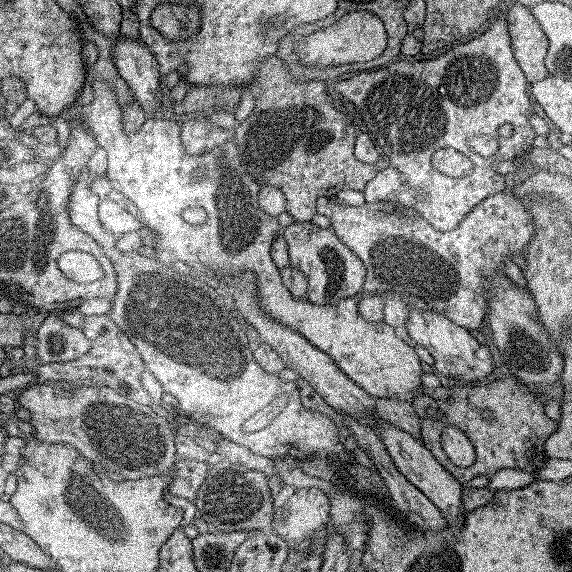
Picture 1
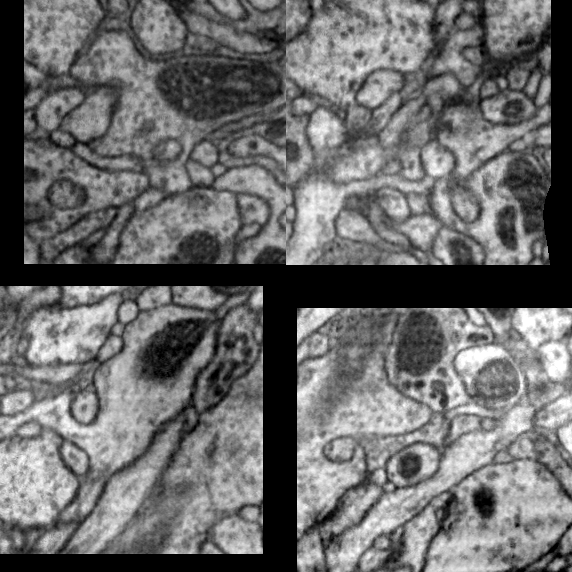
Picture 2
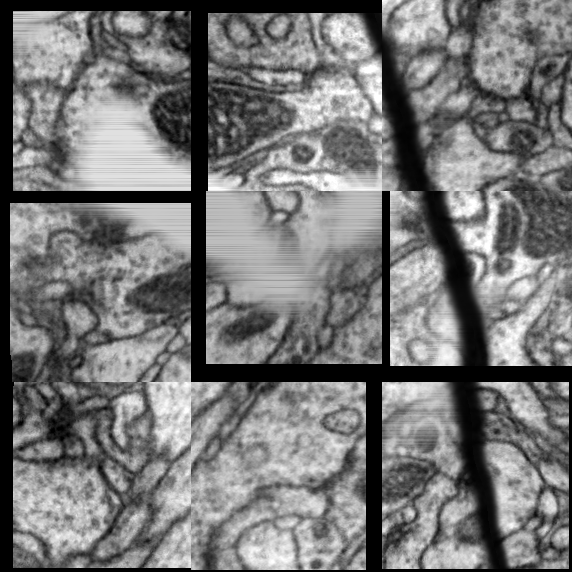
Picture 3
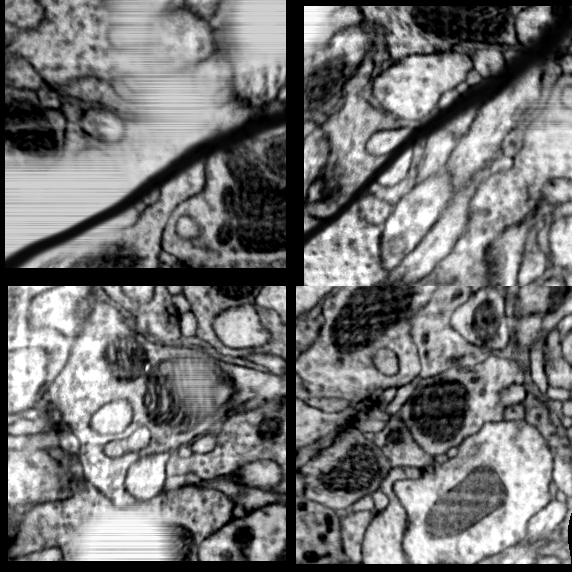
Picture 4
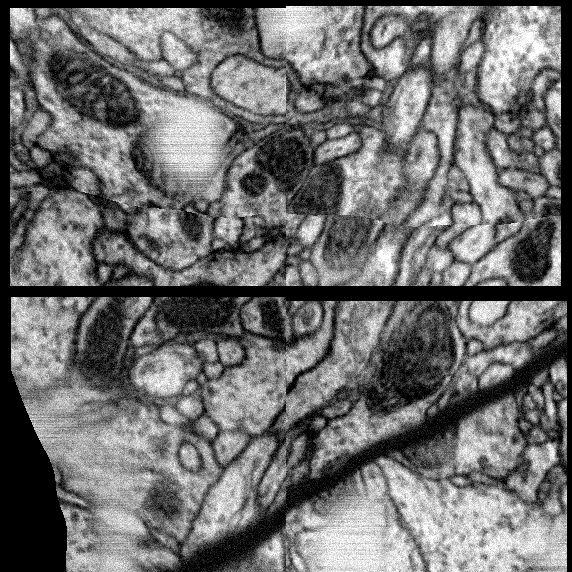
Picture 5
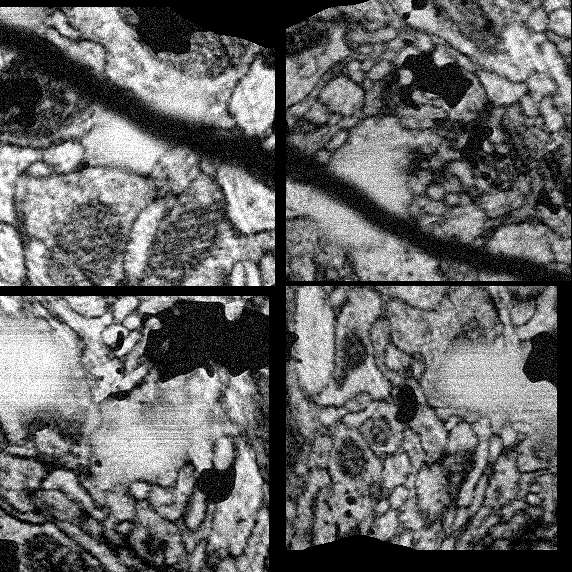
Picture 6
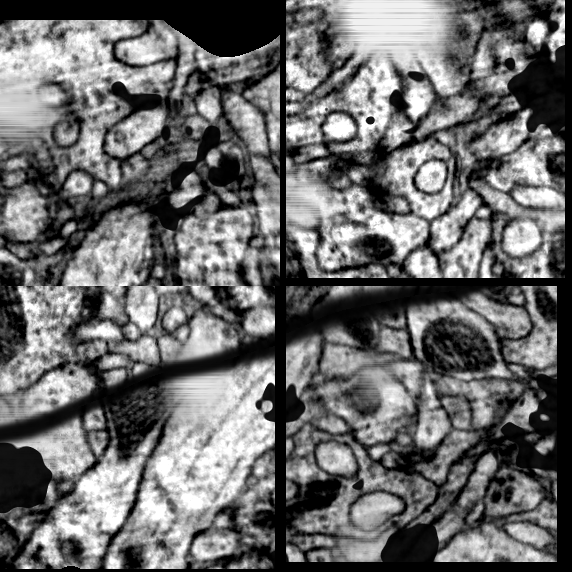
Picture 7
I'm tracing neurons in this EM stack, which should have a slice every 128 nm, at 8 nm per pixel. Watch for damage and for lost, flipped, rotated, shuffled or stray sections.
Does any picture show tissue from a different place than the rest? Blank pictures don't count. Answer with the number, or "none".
6

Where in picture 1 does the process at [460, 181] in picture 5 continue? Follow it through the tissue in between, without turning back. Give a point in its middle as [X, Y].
[148, 166]

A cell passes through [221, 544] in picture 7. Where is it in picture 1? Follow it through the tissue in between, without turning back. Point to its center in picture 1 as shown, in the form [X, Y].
[303, 514]

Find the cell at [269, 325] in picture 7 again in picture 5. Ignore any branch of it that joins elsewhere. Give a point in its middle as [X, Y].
[229, 352]

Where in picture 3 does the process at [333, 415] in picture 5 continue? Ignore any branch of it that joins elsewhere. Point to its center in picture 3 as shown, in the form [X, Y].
[346, 304]

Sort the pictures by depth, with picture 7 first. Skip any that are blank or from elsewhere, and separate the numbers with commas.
7, 2, 3, 4, 1, 5

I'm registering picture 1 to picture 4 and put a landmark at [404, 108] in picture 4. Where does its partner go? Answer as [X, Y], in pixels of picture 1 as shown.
[467, 380]

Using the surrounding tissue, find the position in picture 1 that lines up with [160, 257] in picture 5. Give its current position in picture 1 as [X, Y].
[452, 222]

